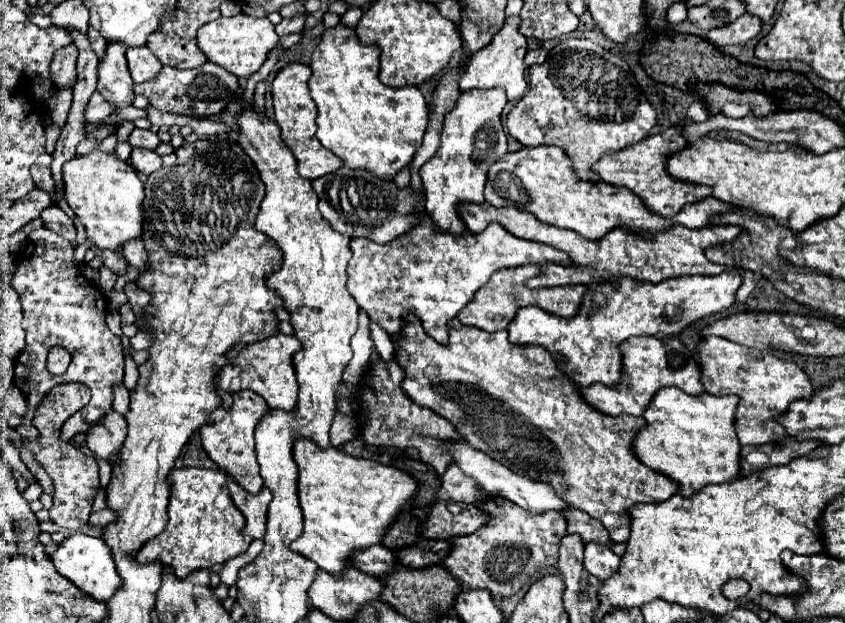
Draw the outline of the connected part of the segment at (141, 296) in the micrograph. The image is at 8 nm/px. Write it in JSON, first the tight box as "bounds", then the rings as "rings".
{"bounds":[124,282,152,316],"rings":[[[126,282],[126,284],[124,284],[124,294],[128,296],[128,302],[130,302],[134,314],[136,314],[136,316],[142,316],[142,310],[144,310],[144,306],[150,302],[152,296],[150,296],[148,292],[140,290],[134,282]]]}

